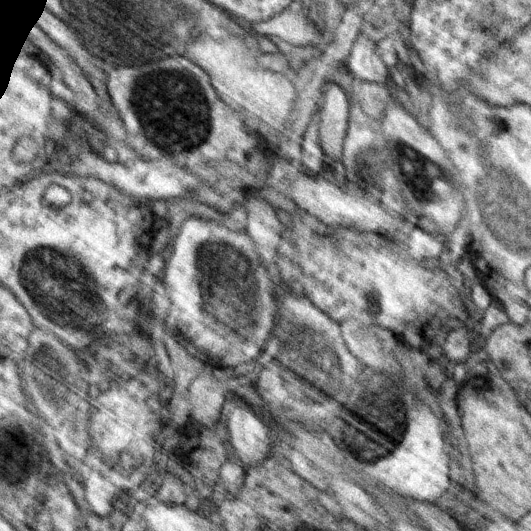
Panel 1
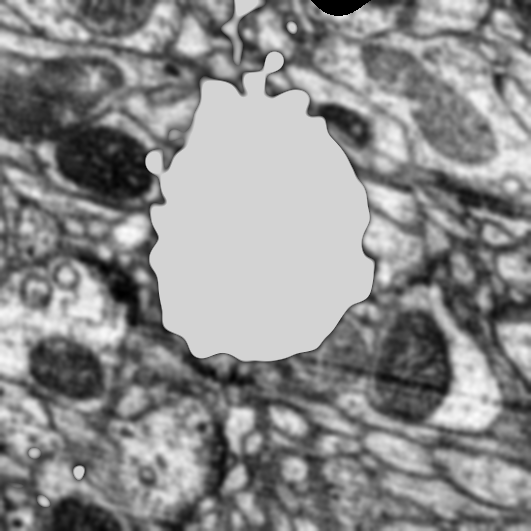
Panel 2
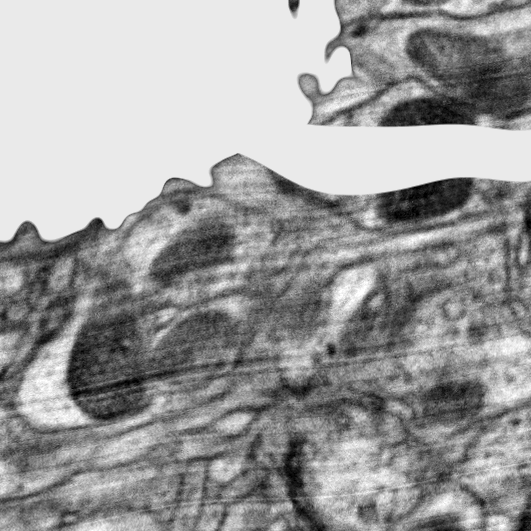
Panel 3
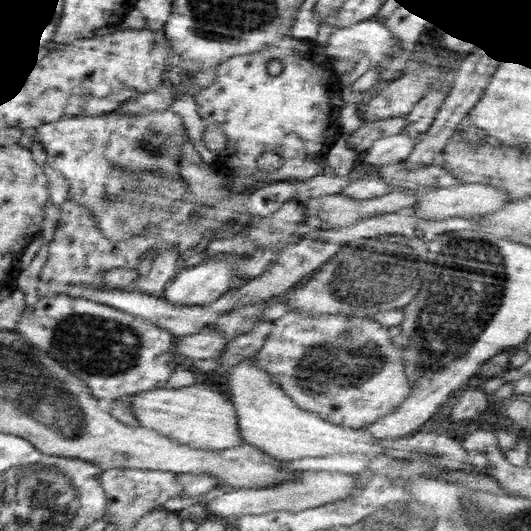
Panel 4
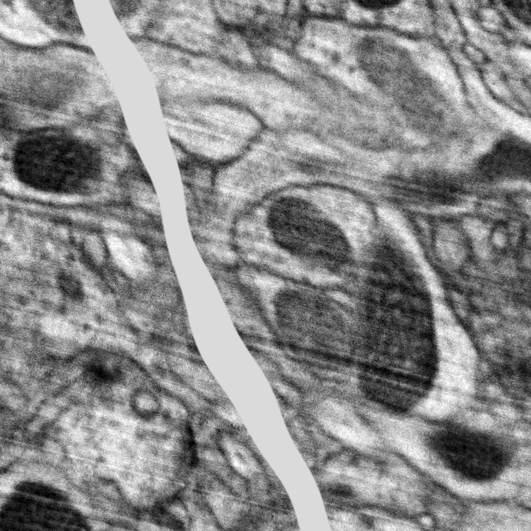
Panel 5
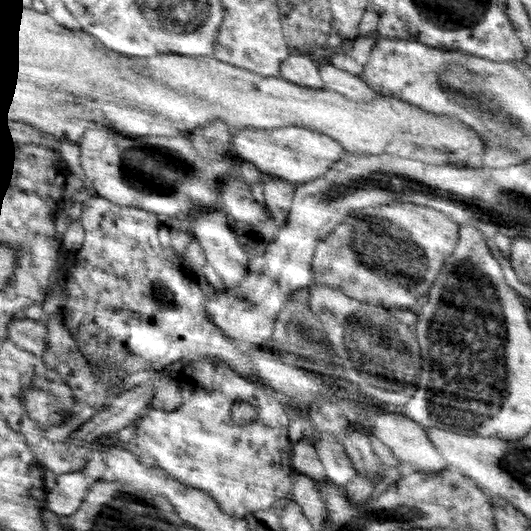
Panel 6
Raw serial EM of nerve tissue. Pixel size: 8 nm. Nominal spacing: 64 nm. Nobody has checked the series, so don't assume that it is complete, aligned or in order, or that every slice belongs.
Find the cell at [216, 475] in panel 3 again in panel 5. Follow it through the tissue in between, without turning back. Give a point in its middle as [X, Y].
[242, 459]

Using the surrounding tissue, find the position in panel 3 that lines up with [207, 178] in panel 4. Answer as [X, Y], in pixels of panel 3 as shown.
[389, 385]

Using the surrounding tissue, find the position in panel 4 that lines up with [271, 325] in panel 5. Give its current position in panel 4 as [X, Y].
[329, 258]

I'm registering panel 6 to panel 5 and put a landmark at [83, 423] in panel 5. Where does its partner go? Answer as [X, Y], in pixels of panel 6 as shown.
[177, 432]

